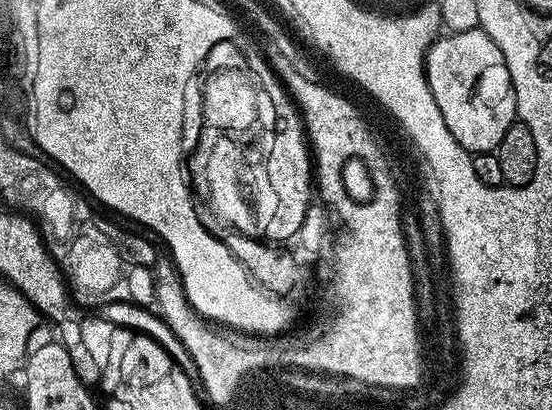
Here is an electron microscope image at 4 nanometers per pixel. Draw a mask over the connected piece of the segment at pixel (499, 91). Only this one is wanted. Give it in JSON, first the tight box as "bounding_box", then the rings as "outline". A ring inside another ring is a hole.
{"bounding_box":[426,29,518,153],"outline":[[[481,29],[444,33],[429,48],[426,68],[429,89],[434,93],[434,101],[437,102],[438,109],[442,113],[442,121],[446,121],[446,129],[450,129],[458,145],[462,145],[469,153],[495,152],[506,131],[518,119],[510,73],[507,71],[498,45]]]}

